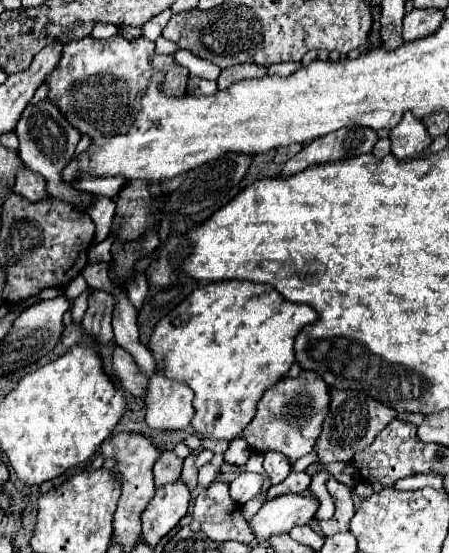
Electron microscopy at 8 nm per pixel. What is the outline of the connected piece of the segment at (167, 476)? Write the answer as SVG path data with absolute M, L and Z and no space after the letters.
M162 451L160 459L154 465L156 487L176 481L180 477L180 469L182 469L182 459L174 451Z

